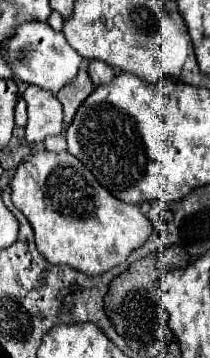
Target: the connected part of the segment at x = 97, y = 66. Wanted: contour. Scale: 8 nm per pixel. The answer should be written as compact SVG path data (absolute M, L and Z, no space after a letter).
M89 61L89 67L87 67L87 71L89 71L89 77L91 77L91 81L95 83L95 85L103 85L103 83L111 83L111 79L115 77L115 71L107 65L107 63L103 63L103 61Z

